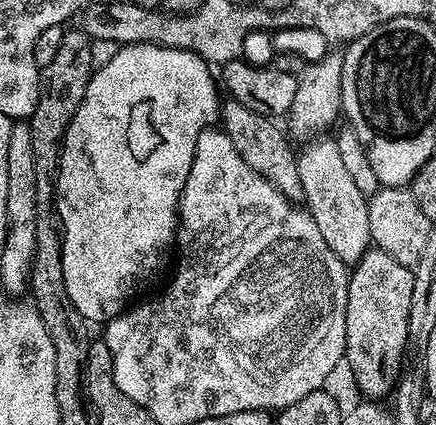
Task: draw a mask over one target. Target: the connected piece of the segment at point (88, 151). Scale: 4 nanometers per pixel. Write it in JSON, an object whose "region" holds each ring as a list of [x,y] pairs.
{"region":[[[137,41],[134,45],[121,46],[113,55],[112,59],[105,62],[101,67],[95,68],[88,87],[86,88],[86,94],[84,99],[80,103],[80,107],[76,111],[76,115],[72,119],[72,123],[66,128],[66,134],[62,140],[62,153],[58,156],[58,183],[56,186],[56,216],[58,224],[60,226],[60,232],[62,234],[62,266],[64,267],[64,287],[68,291],[68,299],[72,299],[72,303],[76,307],[76,311],[80,311],[80,315],[87,323],[105,323],[111,321],[113,317],[119,317],[127,308],[130,296],[133,295],[134,289],[138,289],[158,268],[162,265],[162,256],[166,253],[166,248],[171,248],[172,242],[176,237],[176,230],[178,227],[178,204],[182,198],[182,192],[184,191],[184,183],[188,179],[188,171],[192,167],[192,159],[194,158],[194,152],[196,151],[196,143],[198,137],[204,130],[211,128],[219,120],[220,117],[220,96],[218,97],[218,89],[214,86],[214,79],[216,83],[216,77],[210,74],[211,66],[207,62],[203,61],[201,57],[198,57],[192,51],[184,51],[183,49],[173,49],[173,47],[164,47],[163,45],[153,45],[147,41]]]}

